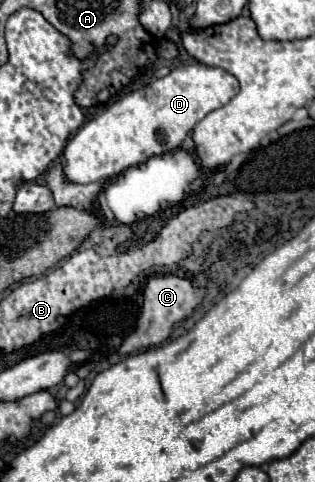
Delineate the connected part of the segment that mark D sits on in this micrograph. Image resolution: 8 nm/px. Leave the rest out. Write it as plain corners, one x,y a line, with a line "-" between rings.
198,62
178,66
168,76
156,78
122,96
100,116
86,122
64,148
64,174
76,184
104,182
130,166
138,166
152,156
174,150
206,114
228,104
238,90
240,84
224,68

